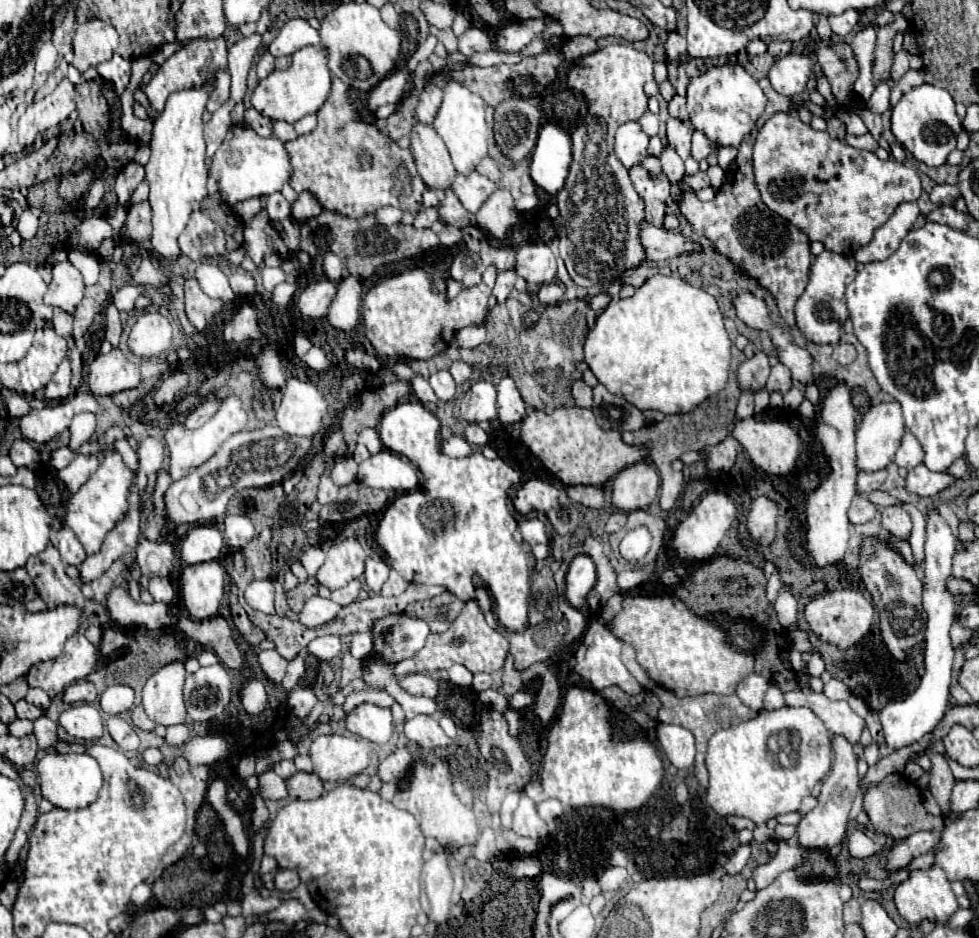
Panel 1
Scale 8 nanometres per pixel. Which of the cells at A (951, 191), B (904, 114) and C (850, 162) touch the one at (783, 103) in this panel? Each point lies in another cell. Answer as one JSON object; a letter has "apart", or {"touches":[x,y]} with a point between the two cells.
{"A":"apart","B":"apart","C":{"touches":[778,111]}}

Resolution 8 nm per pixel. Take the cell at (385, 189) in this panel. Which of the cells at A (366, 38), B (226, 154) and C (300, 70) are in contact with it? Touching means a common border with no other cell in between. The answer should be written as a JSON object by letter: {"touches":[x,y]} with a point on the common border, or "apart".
{"A":{"touches":[342,80]},"B":{"touches":[289,160]},"C":{"touches":[328,94]}}

